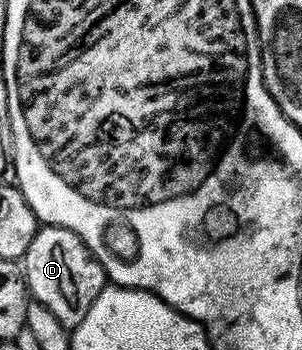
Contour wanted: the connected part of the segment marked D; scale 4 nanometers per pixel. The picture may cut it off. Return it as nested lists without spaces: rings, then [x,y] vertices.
[[[57,225],[39,228],[24,258],[24,276],[29,296],[48,309],[67,327],[79,325],[88,315],[94,297],[108,284],[108,275],[95,264],[94,256],[75,233]]]

